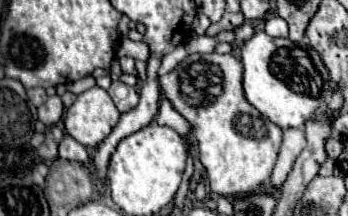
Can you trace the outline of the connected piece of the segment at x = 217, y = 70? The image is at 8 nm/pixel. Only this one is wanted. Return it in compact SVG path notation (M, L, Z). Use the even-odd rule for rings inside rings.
M190 54L182 60L170 74L160 76L160 86L164 96L172 106L192 124L194 136L198 140L198 158L202 154L202 166L206 168L210 190L216 196L234 200L236 196L246 196L248 192L258 192L268 182L272 168L278 158L278 148L282 144L282 128L262 116L242 92L242 64L232 54Z

